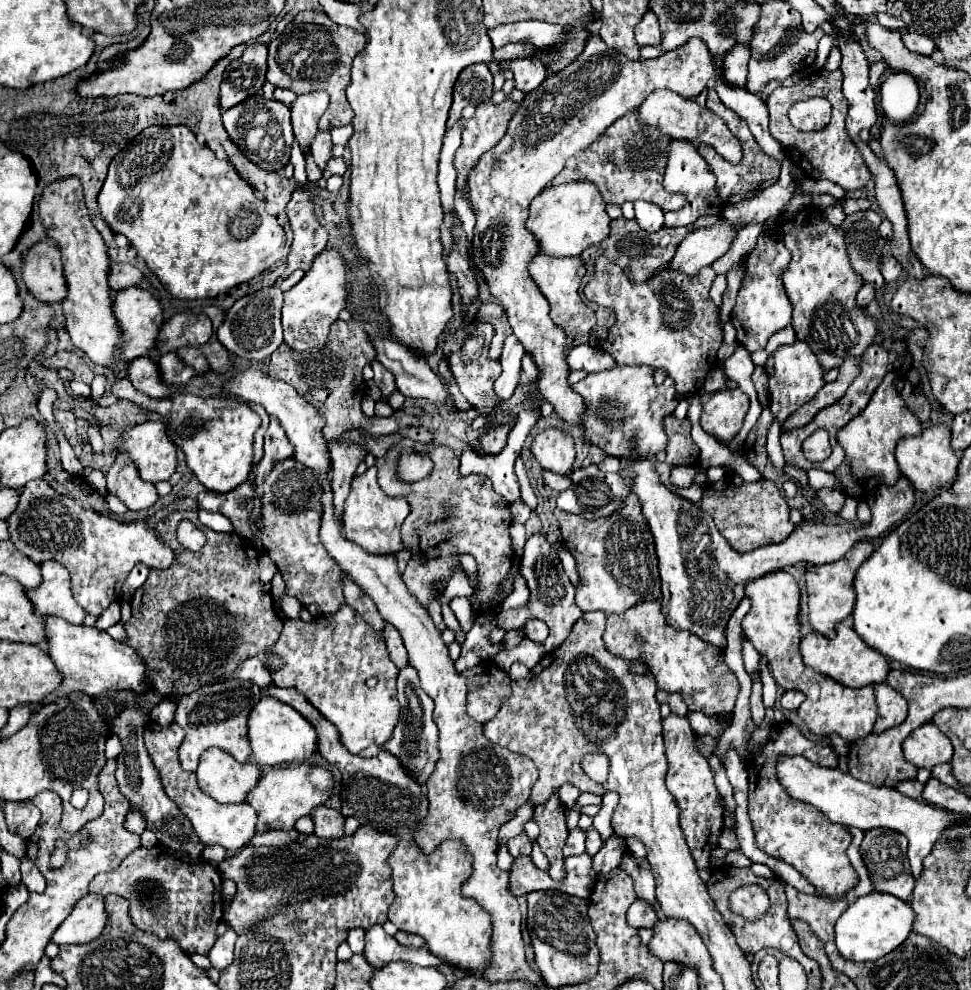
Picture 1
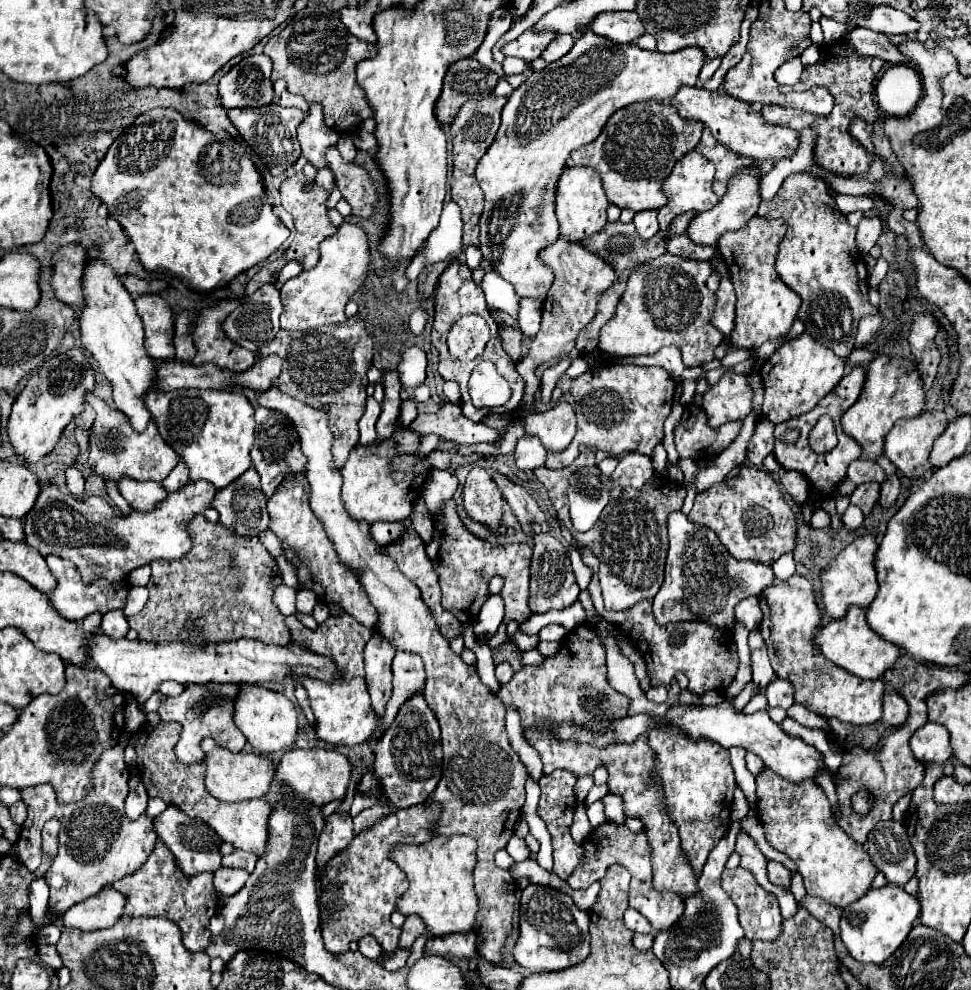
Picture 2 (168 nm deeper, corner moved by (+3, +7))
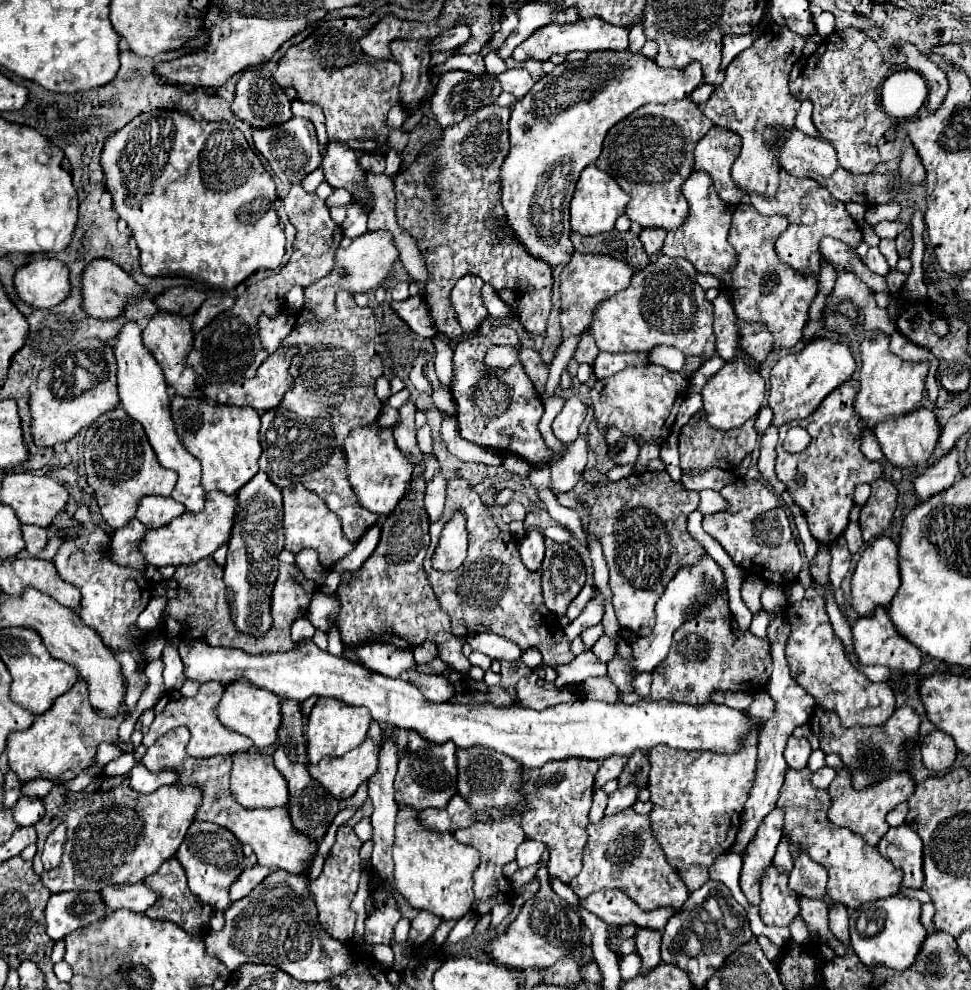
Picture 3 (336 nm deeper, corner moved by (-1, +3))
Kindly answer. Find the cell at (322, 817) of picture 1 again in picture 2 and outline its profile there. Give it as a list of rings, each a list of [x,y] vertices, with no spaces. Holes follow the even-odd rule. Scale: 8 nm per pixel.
[[[335,810],[329,818],[325,818],[325,826],[323,826],[323,832],[319,836],[319,852],[317,852],[319,868],[325,866],[325,862],[329,860],[329,856],[333,856],[333,852],[347,848],[349,840],[353,836],[355,834],[353,834],[351,814]]]

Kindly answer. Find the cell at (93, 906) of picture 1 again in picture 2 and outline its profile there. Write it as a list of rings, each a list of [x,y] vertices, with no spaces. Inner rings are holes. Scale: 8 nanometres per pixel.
[[[103,888],[99,894],[75,904],[61,914],[61,924],[67,928],[79,928],[83,932],[95,932],[113,926],[123,914],[125,896],[113,888]]]

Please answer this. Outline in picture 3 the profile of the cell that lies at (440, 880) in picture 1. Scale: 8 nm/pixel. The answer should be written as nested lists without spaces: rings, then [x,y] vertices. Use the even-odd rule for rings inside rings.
[[[399,806],[397,840],[393,848],[395,886],[419,910],[433,912],[443,920],[463,918],[473,904],[473,872],[479,866],[479,852],[455,840],[451,832],[423,828],[419,810]]]

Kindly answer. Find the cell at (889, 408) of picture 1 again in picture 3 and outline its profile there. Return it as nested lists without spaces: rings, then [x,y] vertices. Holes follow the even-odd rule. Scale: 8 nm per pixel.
[[[873,334],[861,342],[861,390],[855,400],[855,412],[861,416],[861,424],[873,426],[887,416],[897,416],[901,412],[911,412],[921,406],[925,394],[925,376],[929,372],[929,362],[907,362],[895,356],[889,348],[889,336]]]

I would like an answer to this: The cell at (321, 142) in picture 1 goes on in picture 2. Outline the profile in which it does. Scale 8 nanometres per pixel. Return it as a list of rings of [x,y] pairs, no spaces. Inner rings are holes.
[[[335,146],[327,148],[325,160],[329,170],[335,176],[335,182],[341,190],[341,196],[351,204],[357,216],[371,216],[373,204],[377,200],[375,188],[367,176],[367,172],[353,162],[345,162]]]

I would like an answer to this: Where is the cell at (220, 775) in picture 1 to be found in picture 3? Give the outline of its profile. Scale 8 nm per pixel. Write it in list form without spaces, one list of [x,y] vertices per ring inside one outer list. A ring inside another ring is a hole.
[[[247,750],[233,754],[233,770],[231,770],[231,792],[235,800],[243,808],[273,808],[289,804],[289,788],[283,774],[275,768],[269,752]]]

